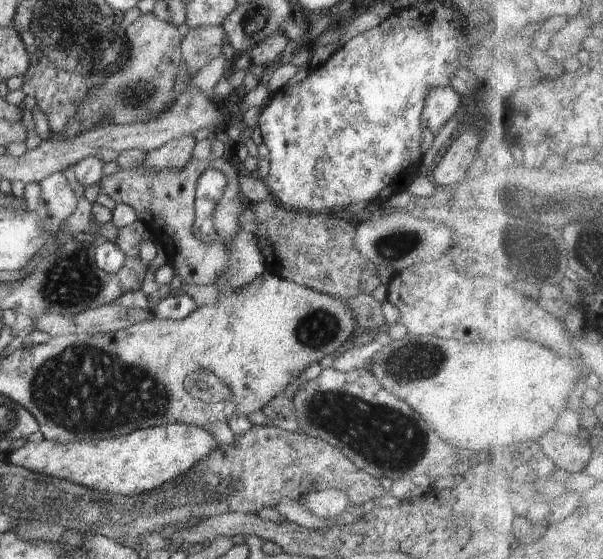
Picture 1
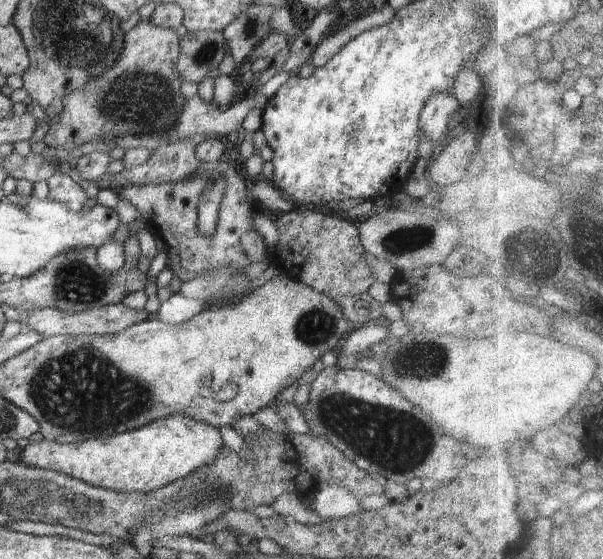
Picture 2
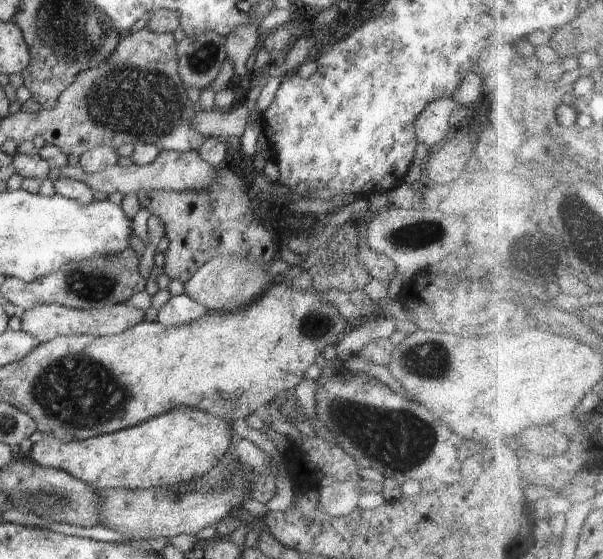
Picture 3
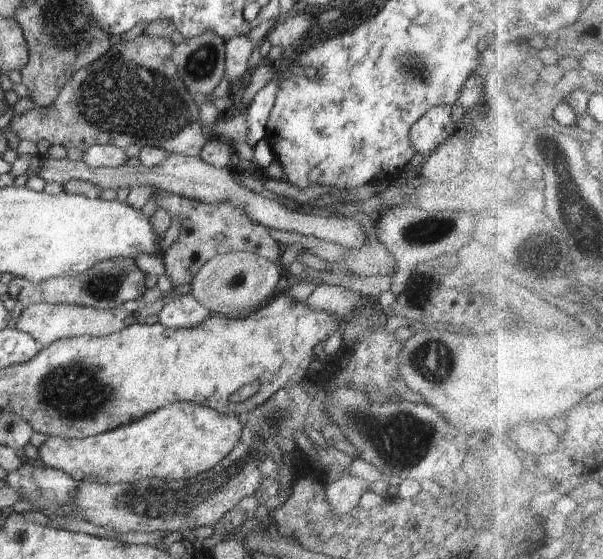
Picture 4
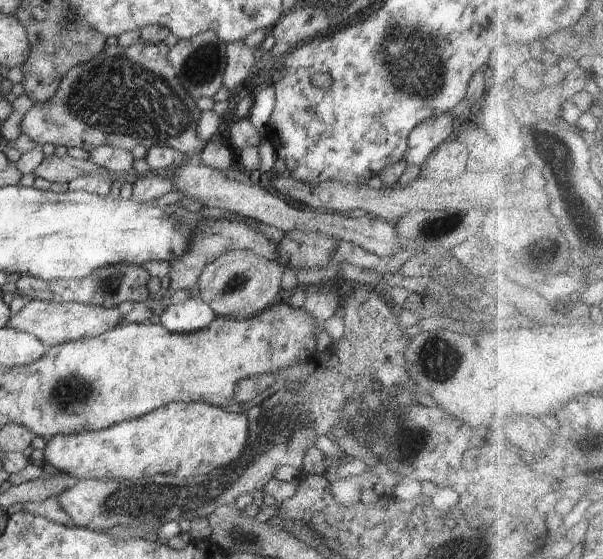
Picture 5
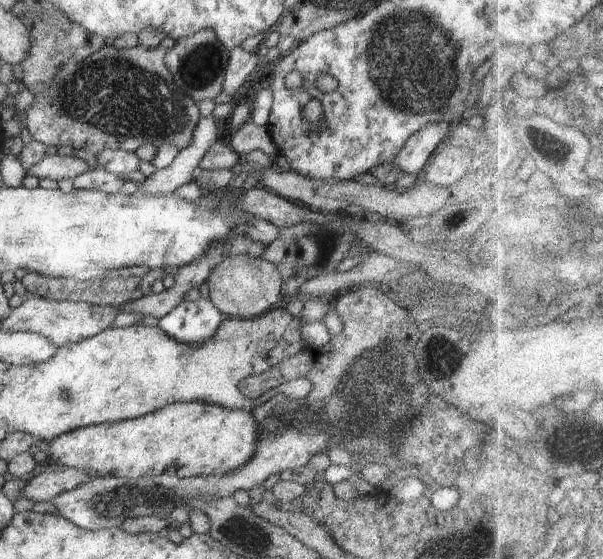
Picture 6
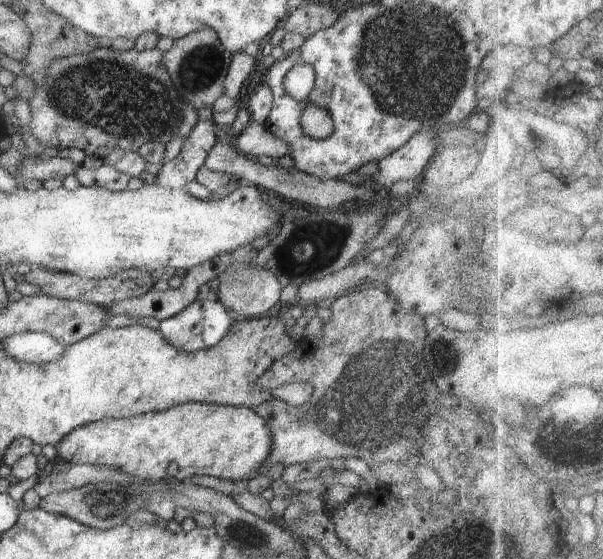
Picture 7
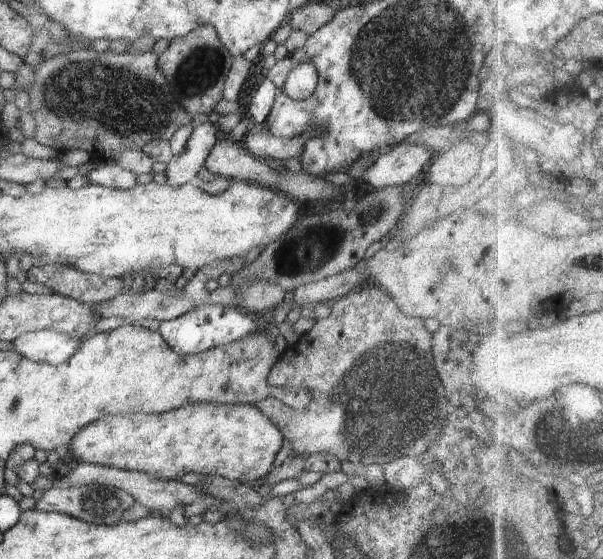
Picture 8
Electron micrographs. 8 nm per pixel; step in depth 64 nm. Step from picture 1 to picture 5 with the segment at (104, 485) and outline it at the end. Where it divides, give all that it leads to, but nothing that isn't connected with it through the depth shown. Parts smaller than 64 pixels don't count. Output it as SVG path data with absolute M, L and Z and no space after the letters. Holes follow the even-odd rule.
M172 402L148 416L114 424L98 432L79 432L71 435L56 435L47 439L44 460L49 469L55 469L74 478L98 480L138 480L155 474L187 479L194 475L214 472L216 468L228 466L246 448L248 442L248 418L245 413L233 413L203 402Z

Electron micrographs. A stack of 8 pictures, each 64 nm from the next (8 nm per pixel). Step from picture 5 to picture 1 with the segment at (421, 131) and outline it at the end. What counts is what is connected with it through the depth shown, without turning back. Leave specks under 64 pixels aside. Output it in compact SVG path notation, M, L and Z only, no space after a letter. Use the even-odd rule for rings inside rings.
M436 86L426 94L422 111L422 122L434 135L456 114L460 101L464 100L449 86Z

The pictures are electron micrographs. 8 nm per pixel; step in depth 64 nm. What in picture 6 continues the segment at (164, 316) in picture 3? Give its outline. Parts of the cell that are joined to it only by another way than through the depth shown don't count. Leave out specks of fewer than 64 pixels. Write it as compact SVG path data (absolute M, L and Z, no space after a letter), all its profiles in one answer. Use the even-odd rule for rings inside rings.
M209 298L190 301L186 299L174 311L160 319L158 326L176 341L200 345L214 338L226 318Z

